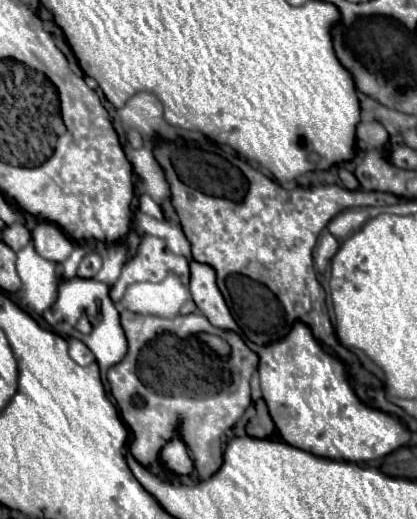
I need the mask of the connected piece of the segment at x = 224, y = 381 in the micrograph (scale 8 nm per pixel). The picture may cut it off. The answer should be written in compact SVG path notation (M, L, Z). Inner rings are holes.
M128 309L120 311L120 321L128 339L128 353L126 357L108 371L110 391L120 407L120 415L132 431L132 445L130 451L138 463L144 467L158 467L158 453L162 445L178 431L188 445L194 465L196 477L188 481L208 479L216 473L216 463L222 461L222 433L232 429L236 421L244 415L246 407L252 403L250 399L250 377L256 371L258 355L246 347L234 331L224 331L214 327L202 313L178 315L174 319L160 319L156 315L136 315ZM198 333L214 333L230 345L230 359L222 359L216 351L212 351L206 343L202 343L196 335Z

